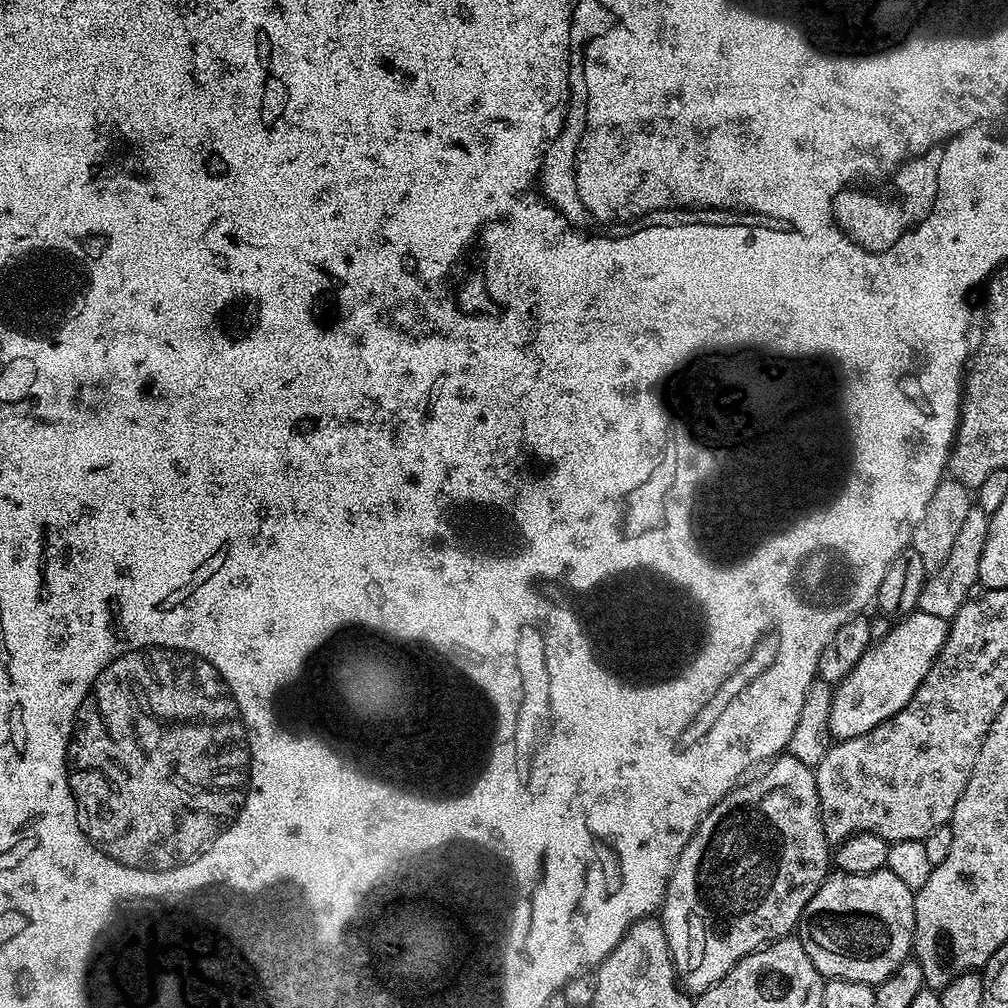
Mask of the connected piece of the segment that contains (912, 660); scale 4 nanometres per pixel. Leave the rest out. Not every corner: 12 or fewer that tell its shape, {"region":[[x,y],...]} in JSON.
{"region":[[897,619],[833,691],[829,733],[858,738],[914,698],[949,621]]}

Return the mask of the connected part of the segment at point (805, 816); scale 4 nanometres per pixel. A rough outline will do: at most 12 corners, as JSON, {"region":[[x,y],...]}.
{"region":[[787,754],[704,815],[658,919],[705,992],[830,875]]}

